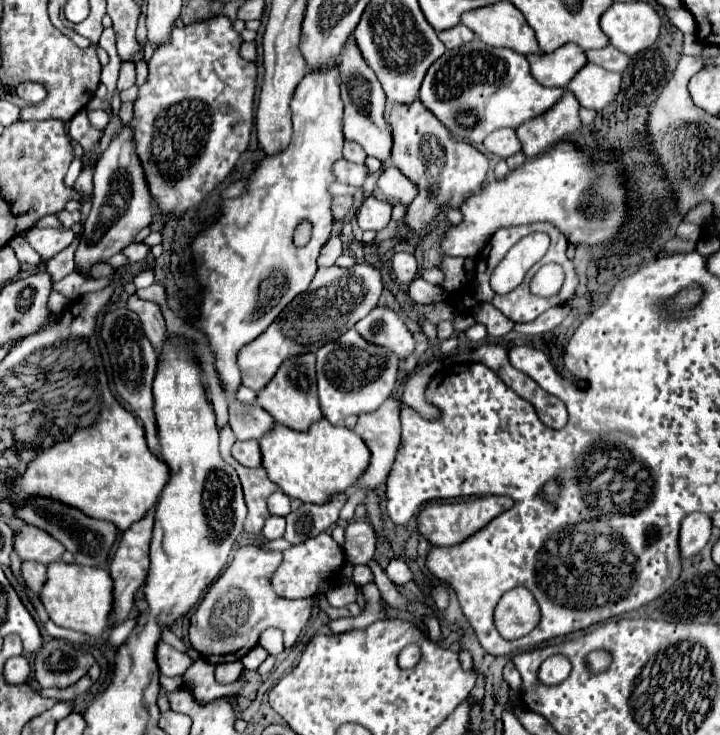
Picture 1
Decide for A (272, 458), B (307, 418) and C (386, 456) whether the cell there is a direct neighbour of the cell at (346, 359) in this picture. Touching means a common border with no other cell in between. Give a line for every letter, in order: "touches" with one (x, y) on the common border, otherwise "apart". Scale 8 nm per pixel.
A: touches (331, 423)
B: touches (316, 386)
C: touches (377, 408)

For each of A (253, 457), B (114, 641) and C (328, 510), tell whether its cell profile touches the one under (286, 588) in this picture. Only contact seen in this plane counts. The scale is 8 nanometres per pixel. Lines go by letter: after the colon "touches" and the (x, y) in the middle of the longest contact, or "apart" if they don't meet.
A: apart
B: apart
C: touches (310, 537)

